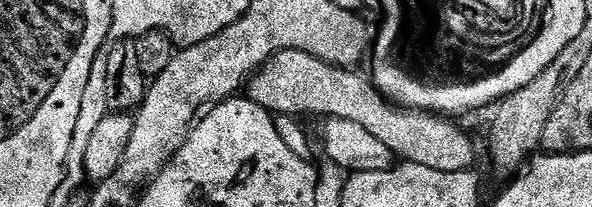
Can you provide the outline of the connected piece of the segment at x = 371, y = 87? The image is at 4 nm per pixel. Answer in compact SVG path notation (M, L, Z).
M281 49L267 65L248 82L246 86L247 100L258 103L273 115L283 115L288 119L303 118L303 113L308 117L320 116L320 119L350 119L354 123L362 123L366 131L378 135L382 143L390 147L392 153L413 165L425 165L434 171L443 173L466 173L473 168L476 161L476 145L472 137L460 125L455 125L455 120L438 113L429 113L423 109L405 109L395 101L389 101L380 92L377 82L356 73L355 68L327 65L322 59L310 55L301 49Z

